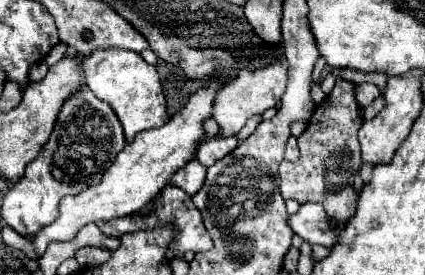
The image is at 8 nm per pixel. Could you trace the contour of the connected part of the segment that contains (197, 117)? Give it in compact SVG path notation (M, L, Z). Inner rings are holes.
M212 84L212 86L202 88L196 94L192 94L188 104L178 114L174 114L168 124L164 124L160 128L144 130L130 144L126 144L126 148L122 152L118 152L114 164L104 172L102 180L96 186L88 186L84 192L80 192L76 196L66 196L60 202L60 216L30 238L38 256L44 254L44 250L50 242L70 242L76 238L76 234L86 224L134 214L150 198L154 198L166 186L168 178L178 168L182 168L186 164L186 160L194 158L196 142L204 134L202 120L210 116L214 92L218 88L220 88L220 84Z

